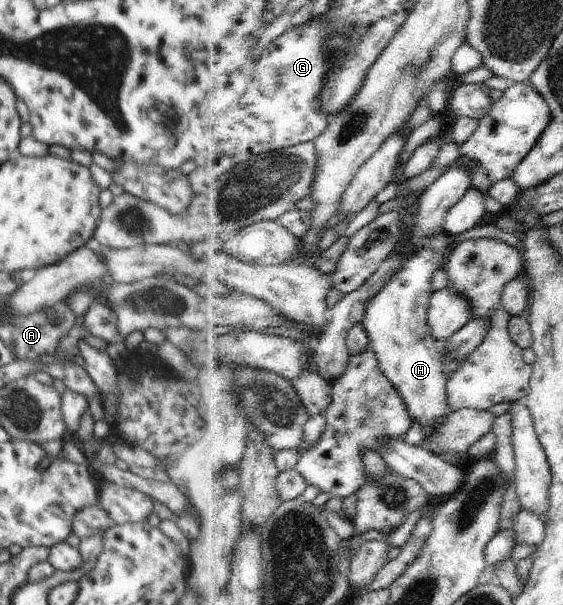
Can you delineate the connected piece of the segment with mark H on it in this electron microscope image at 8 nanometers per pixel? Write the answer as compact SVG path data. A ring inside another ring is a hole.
M444 231L430 237L428 247L416 251L394 275L394 279L372 299L363 321L384 375L394 383L403 401L406 401L414 423L424 427L428 433L424 439L436 435L438 427L442 427L453 412L448 390L451 377L446 371L441 344L434 339L428 319L432 299L436 296L432 279L440 269L449 267L449 256L454 248L454 244L450 244L450 236Z

